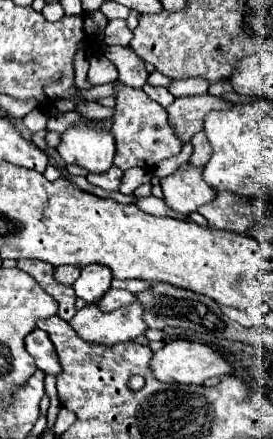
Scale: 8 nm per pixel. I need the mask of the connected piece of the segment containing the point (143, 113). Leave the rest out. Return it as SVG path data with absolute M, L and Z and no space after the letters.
M117 84L117 106L113 114L113 128L111 134L115 138L117 154L115 154L115 166L119 166L123 172L139 166L139 168L153 168L157 162L177 156L181 152L181 142L173 134L169 122L167 122L167 112L163 106L147 98L143 90L129 88L125 84Z

